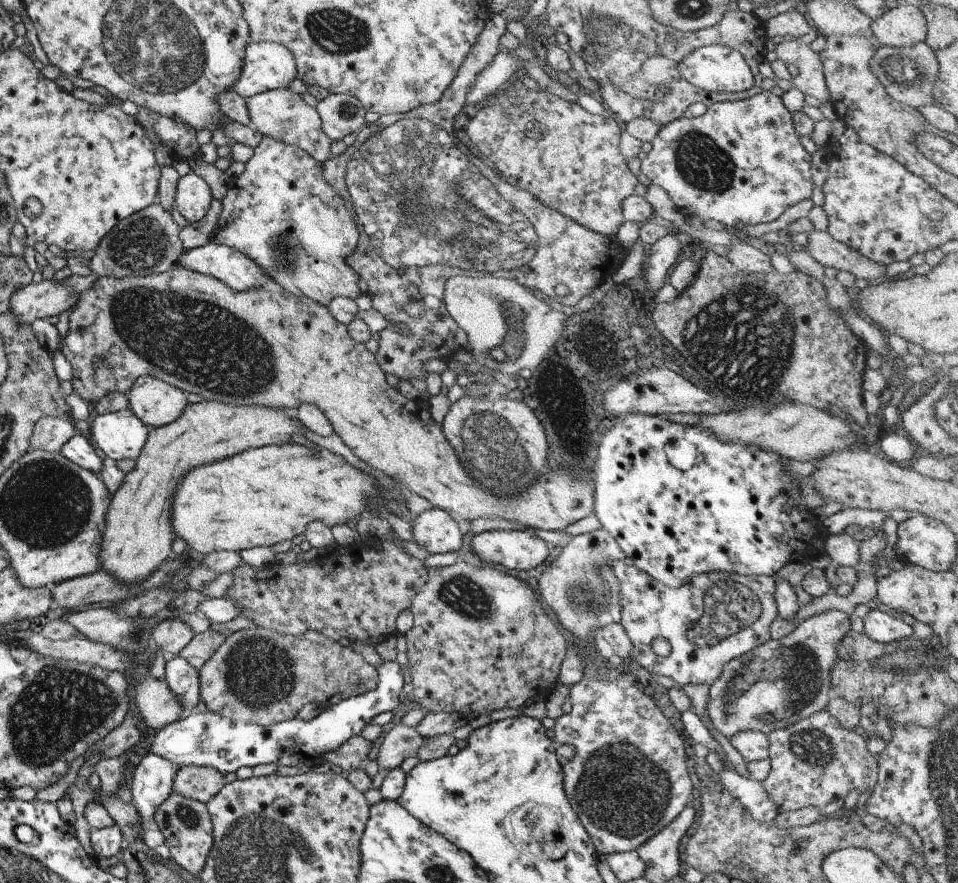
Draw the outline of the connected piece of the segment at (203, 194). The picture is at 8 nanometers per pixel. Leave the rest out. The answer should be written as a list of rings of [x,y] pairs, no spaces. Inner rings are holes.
[[[191,170],[177,179],[174,205],[177,212],[190,224],[203,218],[211,199],[209,186]]]

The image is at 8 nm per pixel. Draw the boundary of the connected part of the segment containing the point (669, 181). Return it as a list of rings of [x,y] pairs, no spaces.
[[[761,91],[753,98],[746,98],[745,100],[732,100],[716,102],[710,106],[706,106],[704,114],[693,118],[679,117],[673,122],[662,125],[655,138],[650,142],[651,150],[646,154],[645,158],[640,162],[640,172],[643,176],[647,176],[652,183],[663,188],[667,192],[667,196],[671,202],[683,213],[689,215],[699,216],[703,220],[715,220],[717,224],[721,224],[727,232],[734,233],[737,224],[741,226],[753,226],[755,224],[771,222],[783,214],[785,208],[811,198],[811,190],[814,184],[811,181],[811,174],[809,173],[809,164],[811,163],[810,155],[805,152],[803,146],[799,144],[798,134],[793,128],[791,120],[791,113],[781,102],[781,97],[773,95],[770,91]]]

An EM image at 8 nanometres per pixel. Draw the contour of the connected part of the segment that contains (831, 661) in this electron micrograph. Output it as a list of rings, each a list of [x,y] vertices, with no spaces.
[[[829,609],[814,614],[797,625],[787,636],[778,639],[769,639],[755,648],[745,652],[739,658],[733,658],[721,668],[721,674],[708,688],[707,696],[707,722],[729,740],[731,736],[743,731],[757,731],[769,734],[777,728],[791,726],[803,718],[823,711],[827,704],[827,692],[831,686],[831,668],[837,662],[837,646],[843,636],[850,631],[849,615],[847,612]]]

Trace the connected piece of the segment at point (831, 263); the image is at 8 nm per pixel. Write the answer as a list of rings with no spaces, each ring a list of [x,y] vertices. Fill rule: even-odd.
[[[826,230],[807,233],[805,252],[823,267],[852,273],[856,278],[863,278],[869,283],[882,280],[885,272],[885,266],[871,262],[869,258],[831,238]]]

